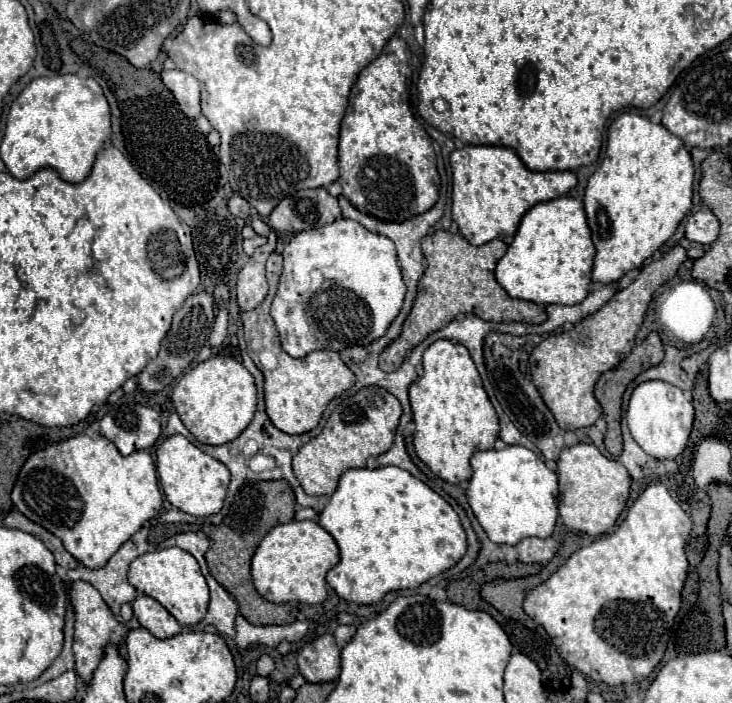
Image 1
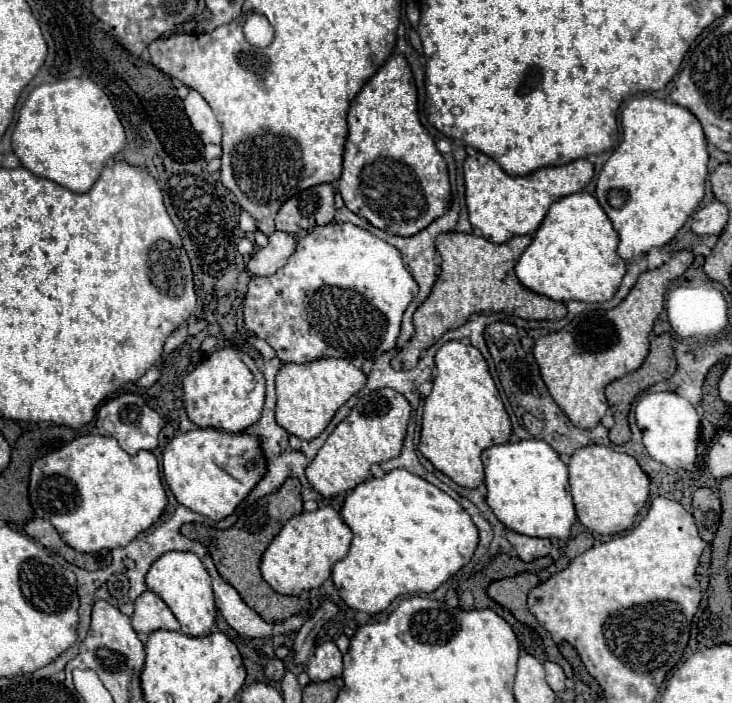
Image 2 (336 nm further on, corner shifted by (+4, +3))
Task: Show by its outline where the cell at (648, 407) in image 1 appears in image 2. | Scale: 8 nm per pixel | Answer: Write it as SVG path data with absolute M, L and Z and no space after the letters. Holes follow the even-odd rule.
M675 392L643 394L635 406L635 420L637 420L639 430L643 432L643 444L651 458L655 458L657 462L661 462L673 470L685 468L695 462L701 420L687 398L683 398Z

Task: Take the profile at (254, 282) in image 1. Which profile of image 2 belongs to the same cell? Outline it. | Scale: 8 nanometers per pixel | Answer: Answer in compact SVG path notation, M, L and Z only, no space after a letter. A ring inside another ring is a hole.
M273 232L269 236L269 244L251 254L247 270L253 276L271 276L285 266L293 250L295 250L293 236L289 236L287 232Z

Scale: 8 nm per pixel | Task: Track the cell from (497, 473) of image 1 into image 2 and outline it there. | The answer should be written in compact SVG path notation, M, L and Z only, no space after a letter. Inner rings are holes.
M519 440L491 446L481 454L485 466L487 504L509 530L539 538L569 538L575 506L569 494L567 466L543 440Z

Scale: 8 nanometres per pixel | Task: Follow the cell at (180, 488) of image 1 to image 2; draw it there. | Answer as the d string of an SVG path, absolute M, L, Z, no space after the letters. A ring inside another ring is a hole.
M199 428L175 436L163 450L163 476L177 502L211 520L227 518L263 474L263 450L259 440L249 434L227 434L213 428Z

